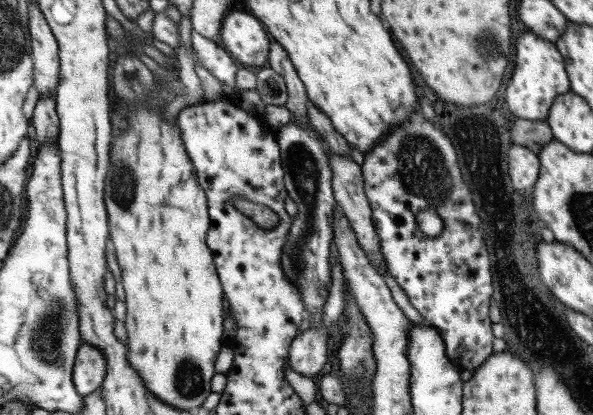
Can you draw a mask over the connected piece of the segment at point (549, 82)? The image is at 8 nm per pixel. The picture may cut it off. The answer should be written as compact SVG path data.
M529 30L521 34L515 44L513 74L505 88L507 88L505 90L507 108L516 118L532 121L545 120L554 98L570 90L563 59L554 43L534 35Z

